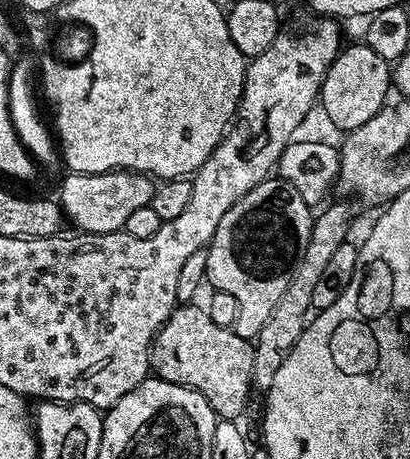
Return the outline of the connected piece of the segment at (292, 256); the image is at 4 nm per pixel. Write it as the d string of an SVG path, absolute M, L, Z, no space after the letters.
M282 178L262 180L245 198L241 198L221 218L221 226L213 234L207 253L206 283L217 292L233 294L239 309L233 331L236 336L254 341L261 334L261 326L269 322L273 306L281 302L281 294L293 282L293 274L305 258L313 208L301 194Z

